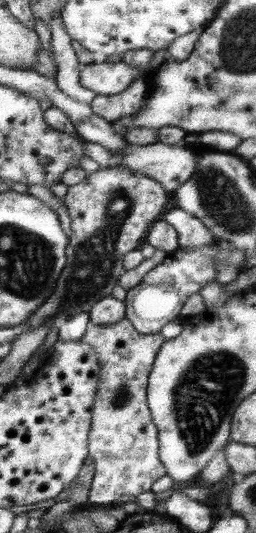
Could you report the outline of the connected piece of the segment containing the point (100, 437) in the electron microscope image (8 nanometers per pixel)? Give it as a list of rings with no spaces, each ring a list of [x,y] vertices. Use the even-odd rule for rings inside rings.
[[[121,319],[115,324],[97,325],[87,323],[87,330],[79,342],[85,342],[89,350],[98,356],[100,380],[92,406],[92,428],[88,434],[88,456],[94,462],[94,475],[88,492],[87,505],[112,505],[121,496],[137,496],[149,491],[157,478],[166,474],[162,461],[157,456],[157,431],[146,405],[148,374],[153,367],[154,356],[160,351],[164,338],[160,333],[139,334],[130,320]]]

